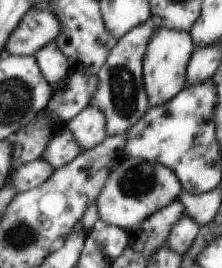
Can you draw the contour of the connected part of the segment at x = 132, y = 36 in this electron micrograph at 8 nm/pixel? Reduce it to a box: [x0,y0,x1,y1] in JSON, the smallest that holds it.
[89,23,153,136]

